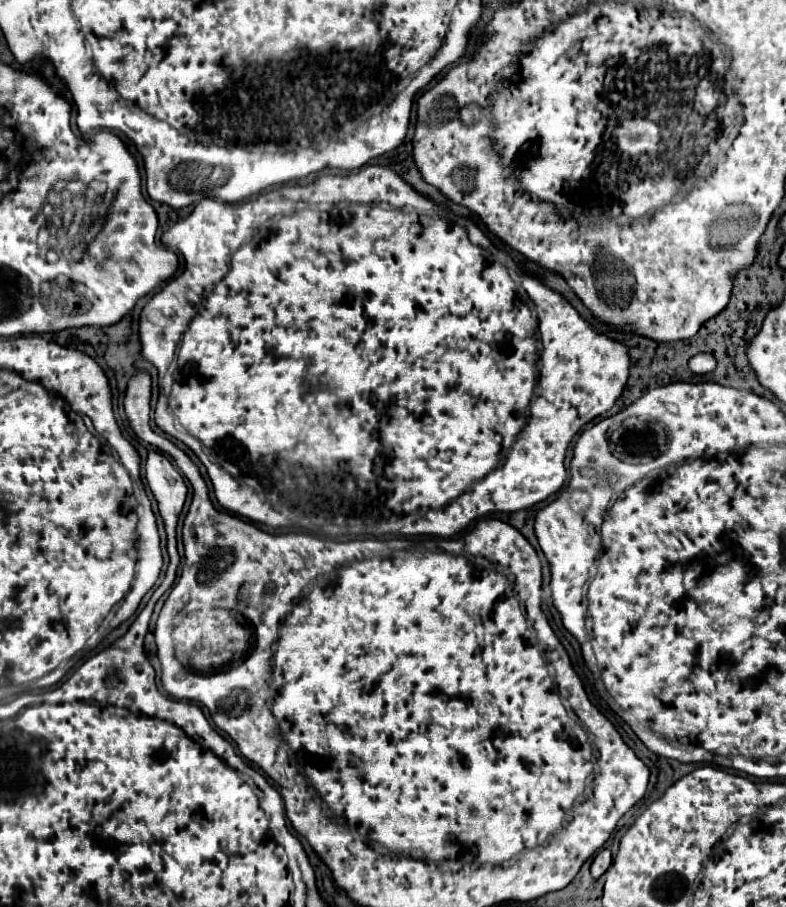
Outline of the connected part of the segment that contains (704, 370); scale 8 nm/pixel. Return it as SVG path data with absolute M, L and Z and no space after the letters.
M696 354L690 358L688 362L690 370L696 372L696 374L708 374L708 372L714 372L716 368L716 358L712 354Z

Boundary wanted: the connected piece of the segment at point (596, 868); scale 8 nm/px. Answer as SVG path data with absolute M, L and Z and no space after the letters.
M608 848L600 850L598 856L596 856L594 862L592 862L592 876L594 876L594 878L600 878L600 876L610 868L610 864L612 864L612 854L610 854L610 850L608 850Z

